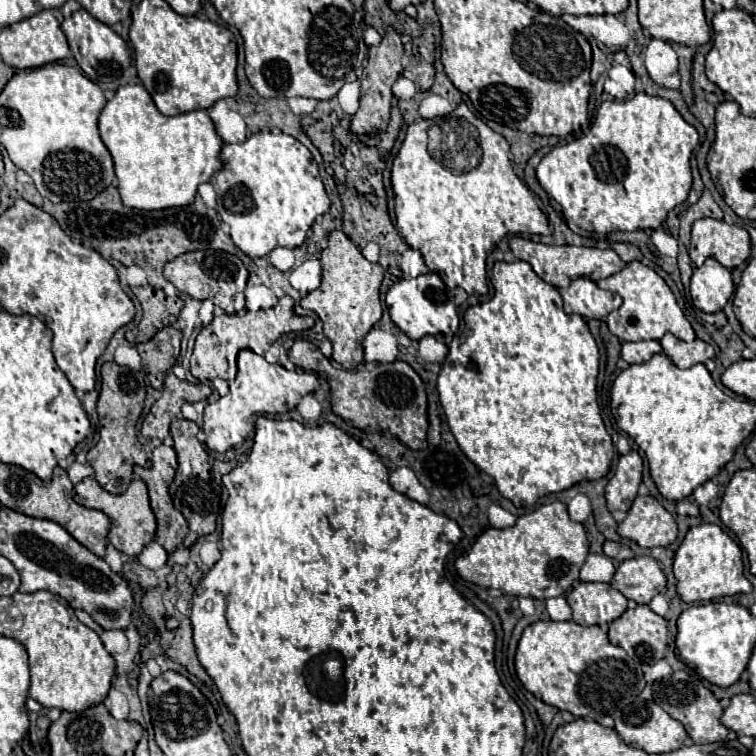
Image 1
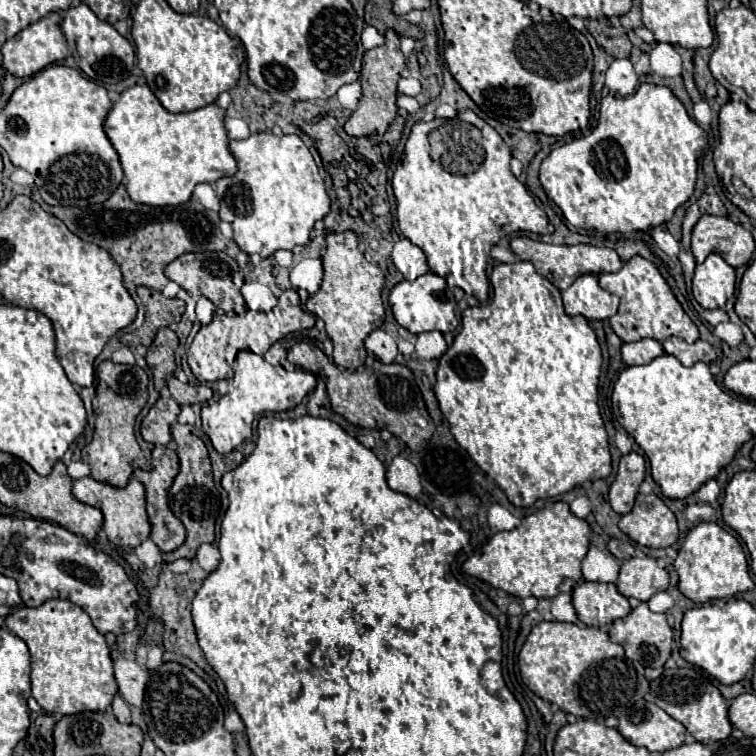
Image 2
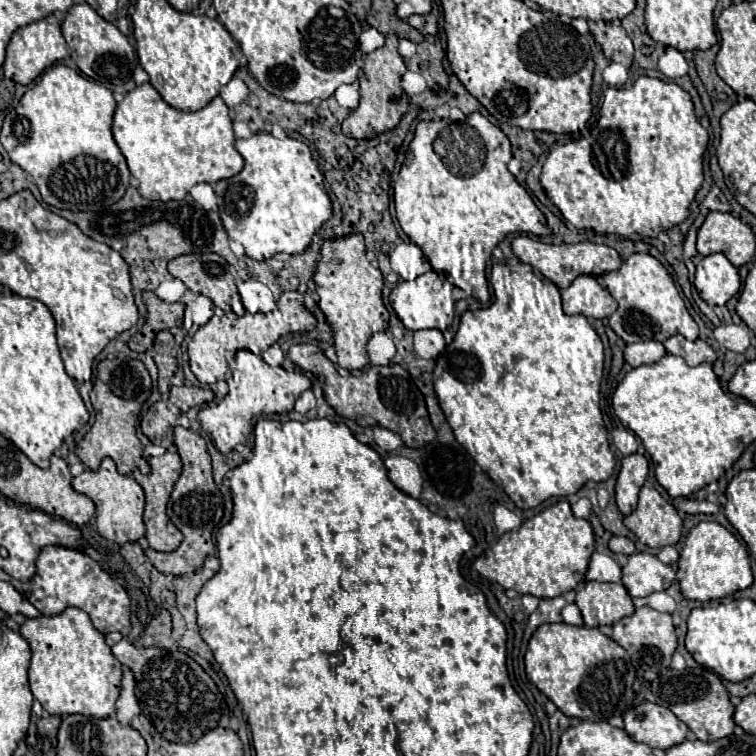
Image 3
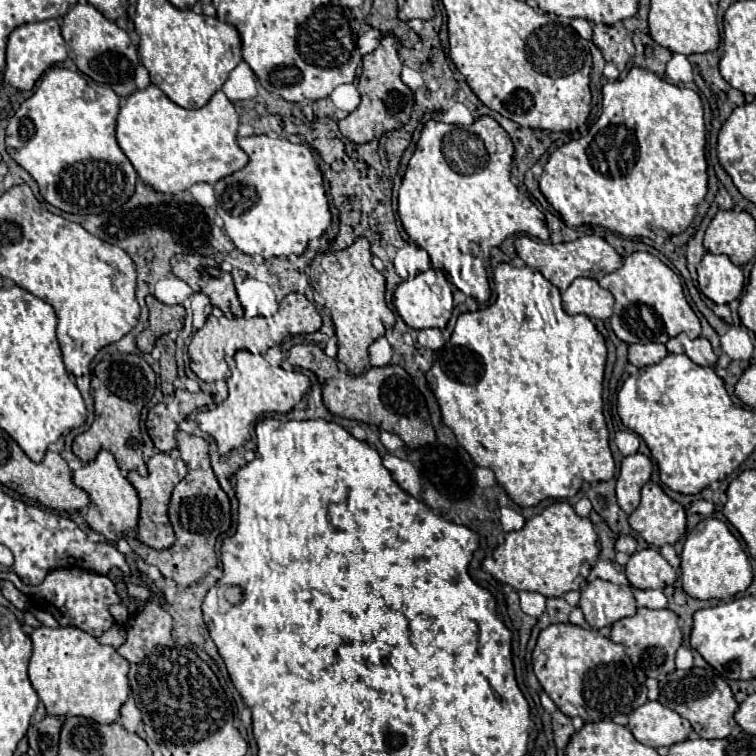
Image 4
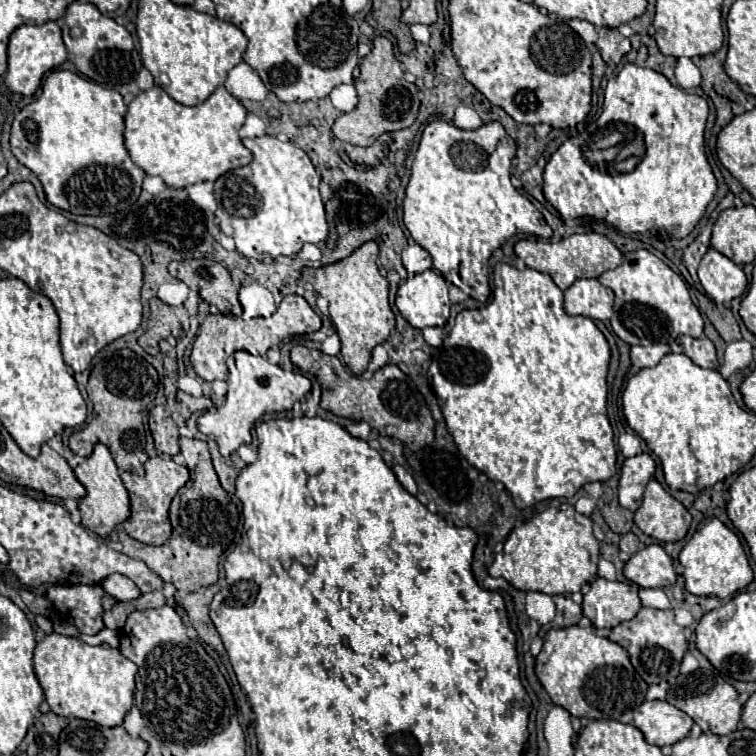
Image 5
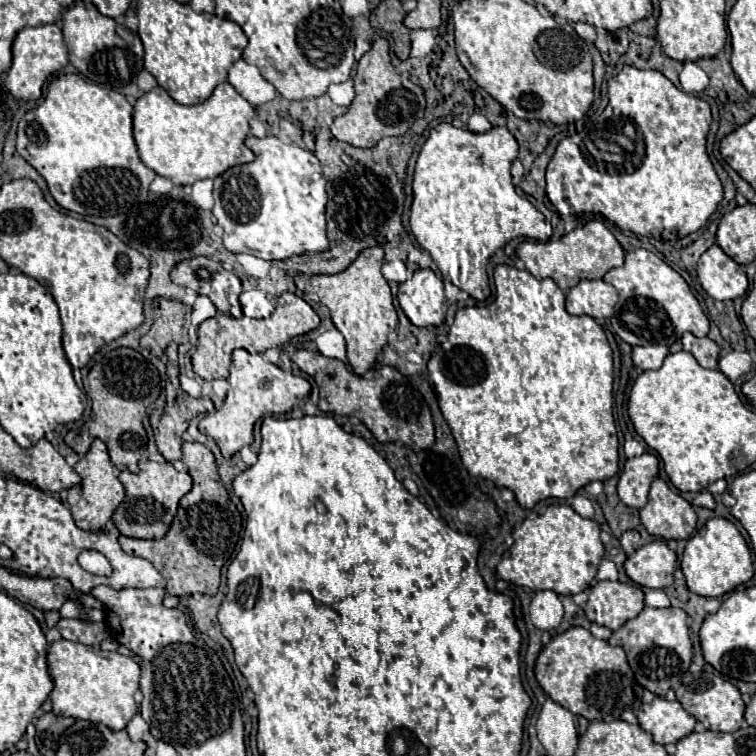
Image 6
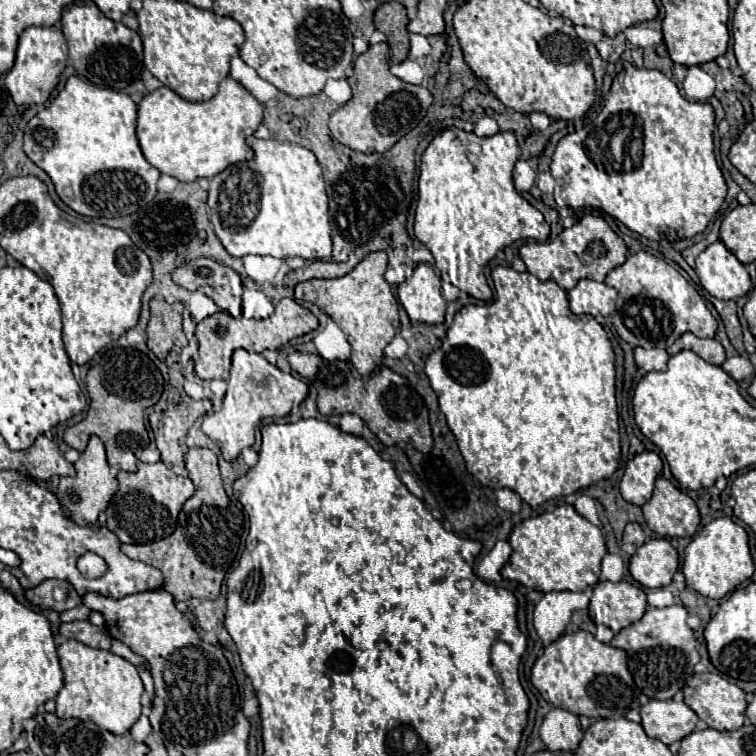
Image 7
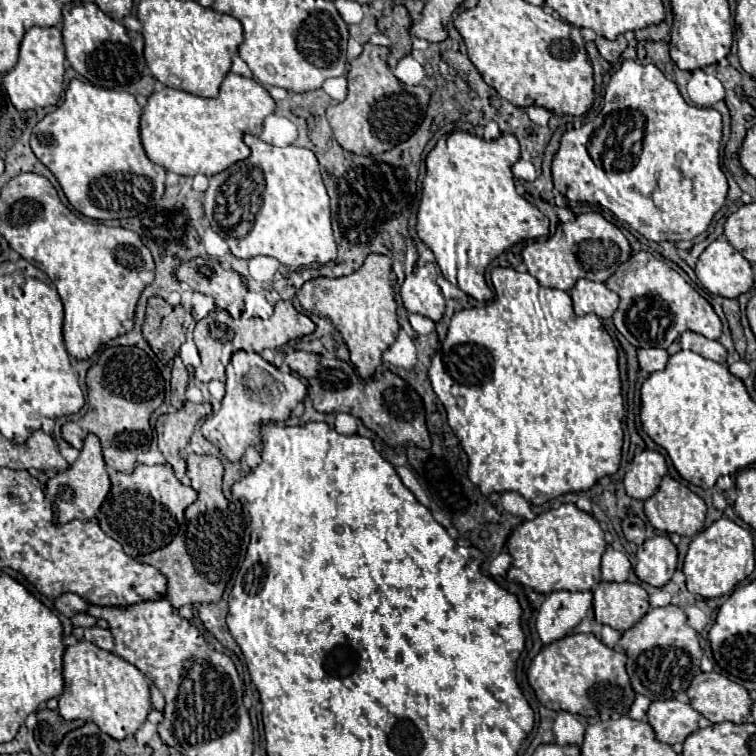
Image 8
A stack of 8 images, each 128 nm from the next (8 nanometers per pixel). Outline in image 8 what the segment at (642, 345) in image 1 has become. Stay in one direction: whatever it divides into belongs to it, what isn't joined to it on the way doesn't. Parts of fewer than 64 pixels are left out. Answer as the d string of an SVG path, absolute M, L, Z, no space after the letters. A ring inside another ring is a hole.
M640 348L638 362L644 372L658 372L658 370L666 368L668 352L662 348Z

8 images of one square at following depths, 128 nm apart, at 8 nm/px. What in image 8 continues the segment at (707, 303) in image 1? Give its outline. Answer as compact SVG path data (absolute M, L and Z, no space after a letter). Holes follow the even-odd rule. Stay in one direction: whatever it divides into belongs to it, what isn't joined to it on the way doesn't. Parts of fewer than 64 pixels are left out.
M724 236L700 254L694 272L708 292L724 298L738 298L754 286L750 262Z

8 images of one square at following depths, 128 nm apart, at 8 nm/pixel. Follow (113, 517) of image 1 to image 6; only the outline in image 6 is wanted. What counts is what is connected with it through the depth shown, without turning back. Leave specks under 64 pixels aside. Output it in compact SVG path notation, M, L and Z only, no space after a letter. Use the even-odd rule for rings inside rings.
M94 440L92 446L90 446L90 450L86 452L86 456L78 460L78 464L74 466L74 470L82 478L82 482L80 482L82 484L82 498L80 498L80 486L72 486L68 490L70 512L72 512L74 522L76 522L78 528L98 532L98 530L104 528L104 524L112 518L112 514L118 508L118 504L124 500L124 486L118 480L118 476L114 474L114 466L110 462L106 444L102 440Z

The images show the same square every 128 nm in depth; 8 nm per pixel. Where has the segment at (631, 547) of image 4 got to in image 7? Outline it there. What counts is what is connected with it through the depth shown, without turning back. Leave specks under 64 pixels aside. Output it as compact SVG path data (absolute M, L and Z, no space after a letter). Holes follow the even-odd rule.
M630 522L626 528L624 528L624 544L634 544L634 546L642 546L644 544L644 530L640 524L636 522Z

